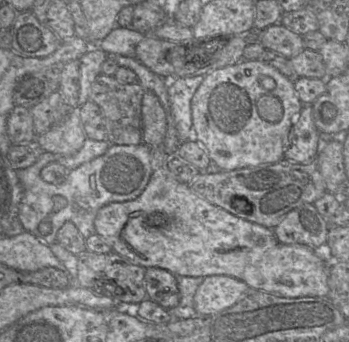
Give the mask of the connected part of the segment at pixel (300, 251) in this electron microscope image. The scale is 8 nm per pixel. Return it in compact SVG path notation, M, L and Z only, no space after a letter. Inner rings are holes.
M146 91L142 100L142 140L150 148L152 175L145 190L134 200L113 202L97 213L94 226L112 250L143 268L156 267L175 276L207 277L226 275L239 279L251 289L285 298L328 297L329 265L332 260L320 250L302 244L282 244L273 230L237 217L194 193L190 186L177 181L168 168L170 156L164 148L167 119L159 98Z

